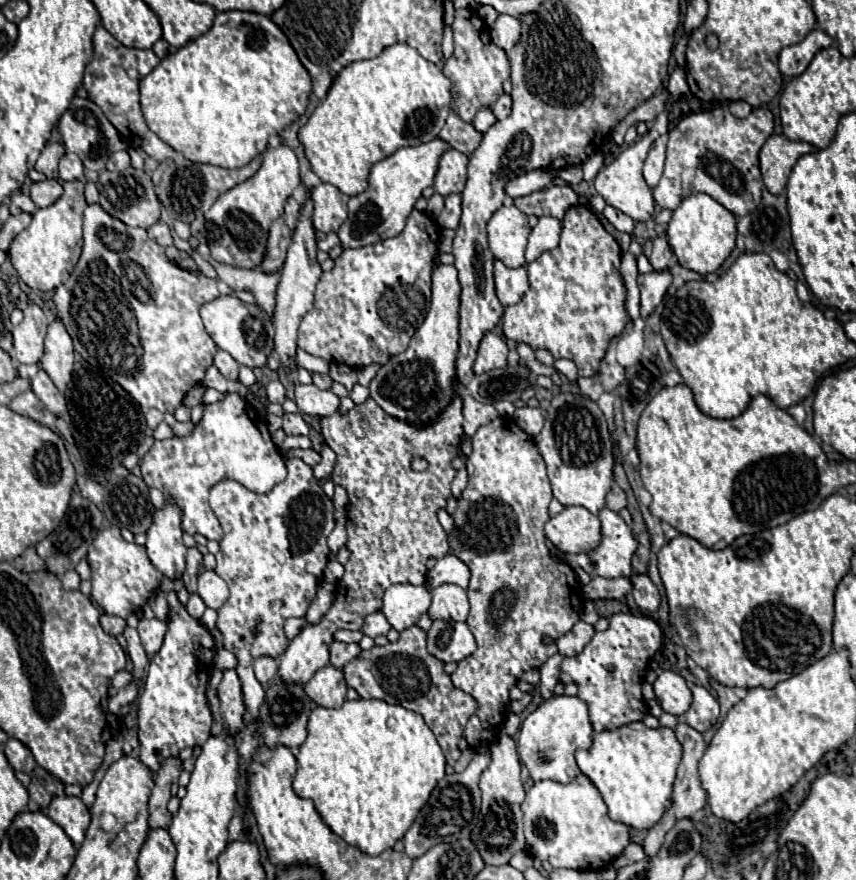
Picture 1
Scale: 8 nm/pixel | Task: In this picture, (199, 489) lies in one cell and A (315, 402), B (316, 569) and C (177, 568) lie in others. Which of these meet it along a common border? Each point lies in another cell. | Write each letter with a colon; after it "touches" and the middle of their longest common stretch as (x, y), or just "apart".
A: apart
B: touches (245, 488)
C: touches (179, 508)

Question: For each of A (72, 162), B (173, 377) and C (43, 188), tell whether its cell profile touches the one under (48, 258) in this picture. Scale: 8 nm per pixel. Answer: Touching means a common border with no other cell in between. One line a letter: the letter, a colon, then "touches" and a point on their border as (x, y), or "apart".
A: touches (73, 180)
B: touches (79, 255)
C: touches (56, 200)

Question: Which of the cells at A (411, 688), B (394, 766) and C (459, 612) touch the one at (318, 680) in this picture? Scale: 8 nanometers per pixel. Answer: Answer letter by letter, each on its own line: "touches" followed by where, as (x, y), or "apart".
A: touches (344, 678)
B: touches (330, 708)
C: apart

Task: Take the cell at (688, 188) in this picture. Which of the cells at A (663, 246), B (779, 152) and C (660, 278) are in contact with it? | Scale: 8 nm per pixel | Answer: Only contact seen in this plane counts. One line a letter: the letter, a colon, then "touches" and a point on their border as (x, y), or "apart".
A: apart
B: touches (759, 161)
C: apart

